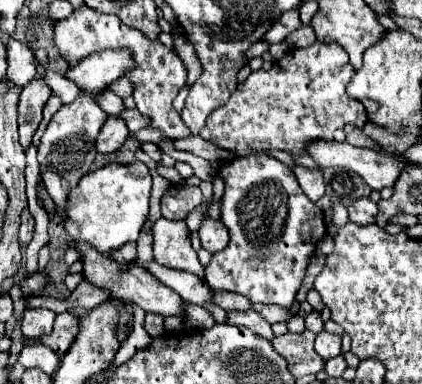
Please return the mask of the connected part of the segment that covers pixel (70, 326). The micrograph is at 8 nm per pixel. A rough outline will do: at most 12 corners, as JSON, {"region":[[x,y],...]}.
{"region":[[57,314],[55,328],[45,338],[24,346],[45,344],[63,356],[79,334],[79,318]]}

